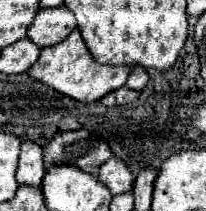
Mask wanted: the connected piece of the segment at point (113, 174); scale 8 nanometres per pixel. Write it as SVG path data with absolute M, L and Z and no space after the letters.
M110 158L106 164L102 164L98 178L110 188L112 194L132 192L134 188L134 176L120 158Z

